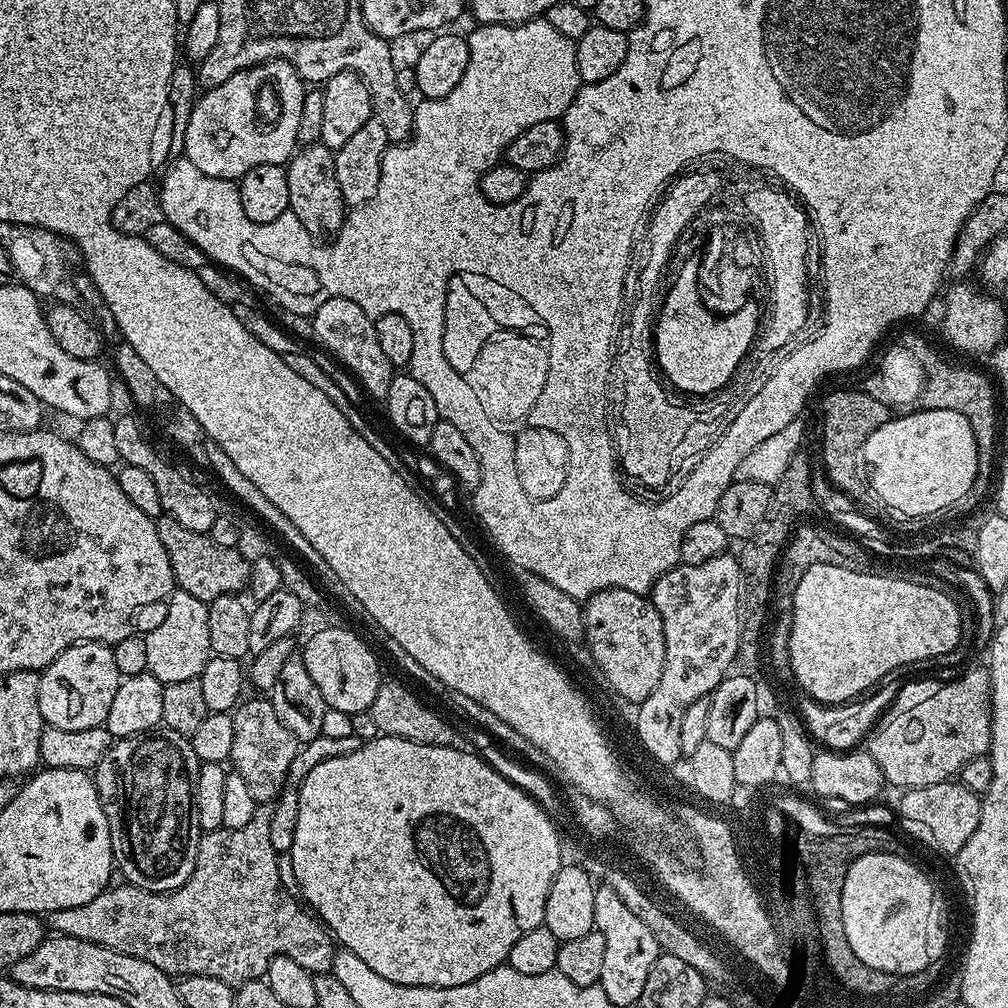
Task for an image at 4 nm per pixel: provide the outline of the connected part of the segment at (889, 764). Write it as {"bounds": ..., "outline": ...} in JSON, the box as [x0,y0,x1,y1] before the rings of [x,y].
{"bounds":[866,667,992,790],"outline":[[[987,667],[972,668],[969,672],[961,674],[957,680],[948,680],[945,684],[939,684],[936,680],[920,680],[917,684],[905,683],[901,687],[900,692],[896,696],[896,700],[885,710],[884,715],[877,721],[875,728],[871,731],[866,740],[866,750],[874,758],[874,762],[878,762],[878,766],[882,770],[885,781],[889,785],[900,788],[899,790],[907,790],[910,788],[921,788],[922,786],[934,786],[943,780],[951,780],[959,773],[962,766],[966,766],[966,762],[970,762],[974,758],[985,755],[992,746],[992,683],[990,682],[990,674]]]}

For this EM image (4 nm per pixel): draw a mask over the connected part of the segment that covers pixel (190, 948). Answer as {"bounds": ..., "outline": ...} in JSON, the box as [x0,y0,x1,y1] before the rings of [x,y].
{"bounds":[47,803,338,986],"outline":[[[274,803],[257,804],[254,810],[254,818],[250,818],[250,822],[246,822],[246,826],[238,826],[237,828],[222,827],[213,832],[203,833],[198,846],[196,865],[190,874],[190,878],[181,888],[176,888],[172,892],[151,892],[145,888],[136,888],[133,884],[127,882],[121,883],[121,888],[109,886],[103,892],[99,892],[94,898],[90,898],[90,902],[82,902],[82,906],[70,906],[66,910],[47,913],[47,927],[53,933],[62,936],[73,936],[79,940],[94,942],[98,946],[106,946],[110,950],[118,950],[122,954],[130,954],[134,958],[142,958],[146,962],[151,962],[154,966],[158,966],[158,970],[162,970],[167,976],[173,978],[209,976],[210,978],[218,978],[227,984],[239,986],[251,980],[267,977],[270,962],[276,956],[294,958],[294,962],[298,962],[298,966],[302,966],[306,971],[313,974],[329,971],[332,966],[332,958],[338,951],[337,945],[334,943],[334,937],[295,895],[292,897],[284,889],[284,876],[280,873],[281,857],[274,850],[274,845],[270,843],[270,814],[274,814]]]}

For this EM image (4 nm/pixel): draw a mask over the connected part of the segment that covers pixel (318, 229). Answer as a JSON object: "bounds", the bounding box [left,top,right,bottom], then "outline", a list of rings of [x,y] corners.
{"bounds":[286,142,346,238],"outline":[[[319,142],[301,147],[288,161],[286,183],[290,189],[288,211],[306,226],[314,238],[332,238],[344,224],[346,205],[339,190],[338,174],[335,173],[336,158],[333,149]]]}

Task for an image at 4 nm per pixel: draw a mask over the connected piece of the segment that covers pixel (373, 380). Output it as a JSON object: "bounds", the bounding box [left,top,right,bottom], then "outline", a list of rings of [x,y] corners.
{"bounds":[310,298,394,398],"outline":[[[326,298],[326,302],[322,302],[322,306],[318,306],[318,310],[312,313],[310,323],[321,346],[333,352],[356,375],[357,382],[370,395],[377,398],[387,396],[394,369],[378,342],[373,317],[366,315],[358,302],[350,302],[350,298]]]}

